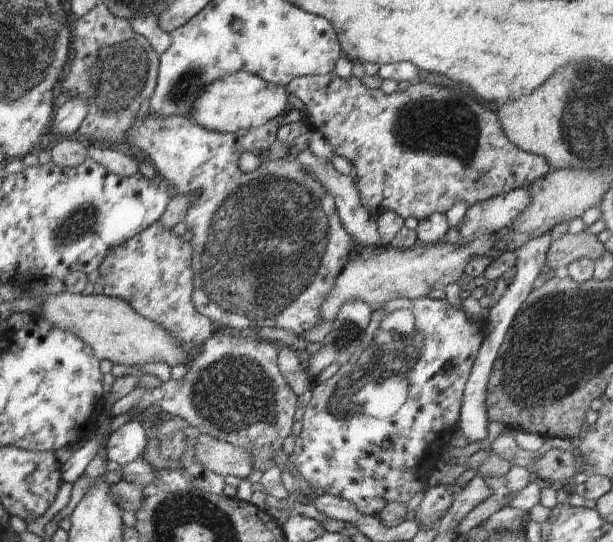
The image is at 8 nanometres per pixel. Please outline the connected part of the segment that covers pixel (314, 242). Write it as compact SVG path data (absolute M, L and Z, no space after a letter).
M149 112L149 115L144 118L140 119L137 117L132 126L124 133L123 140L125 142L122 147L136 146L147 157L152 158L152 162L156 166L156 172L166 179L173 188L175 187L177 194L187 195L196 191L200 195L198 200L192 201L192 206L190 206L190 210L188 210L183 220L188 230L194 234L190 244L193 248L193 261L191 264L193 268L193 293L191 297L195 309L201 315L207 316L212 322L218 322L222 329L229 326L244 333L246 331L254 332L258 328L262 328L262 326L275 326L299 335L299 337L303 337L306 340L307 336L305 334L308 330L312 330L314 326L318 326L321 322L321 306L332 288L334 288L336 277L342 272L346 263L357 250L353 236L344 228L342 221L339 220L333 196L318 181L306 174L306 171L295 160L284 163L284 160L277 159L261 164L259 168L256 168L251 173L242 173L240 171L237 166L237 160L243 150L252 151L261 160L259 152L276 141L276 132L277 128L274 120L258 128L240 129L235 133L219 133L202 128L185 116L155 117L152 115L152 112Z

